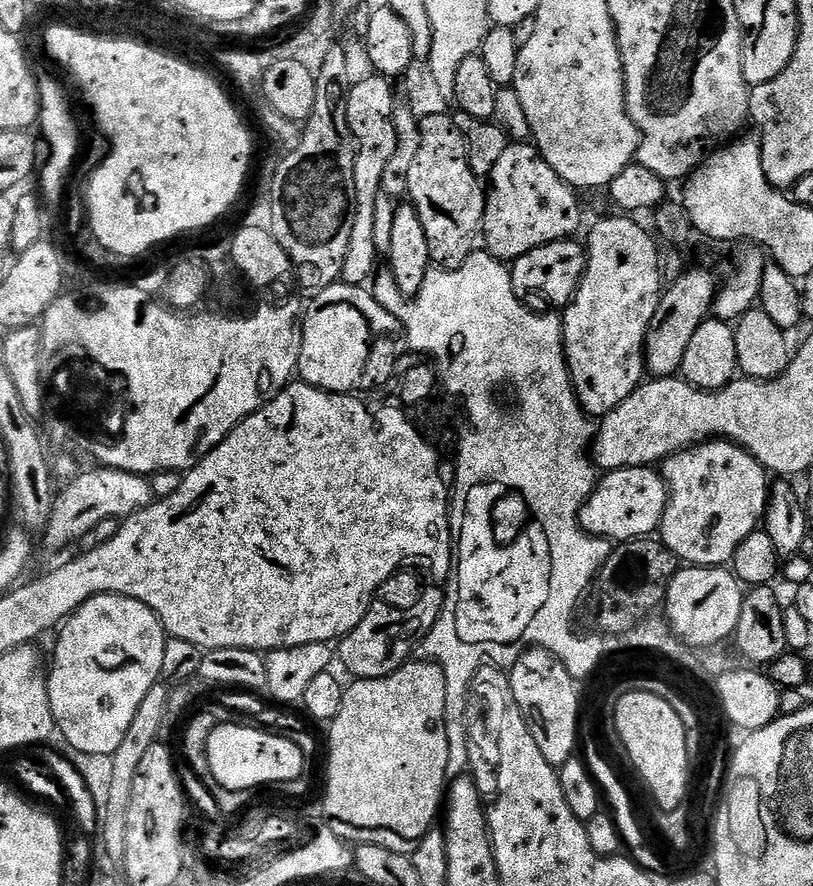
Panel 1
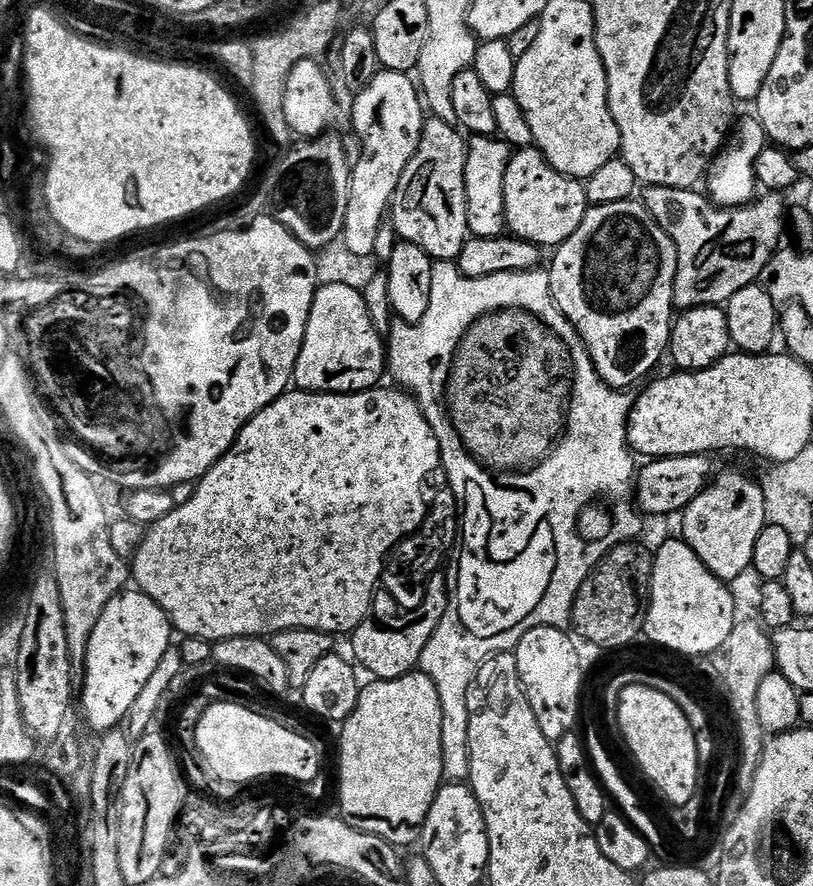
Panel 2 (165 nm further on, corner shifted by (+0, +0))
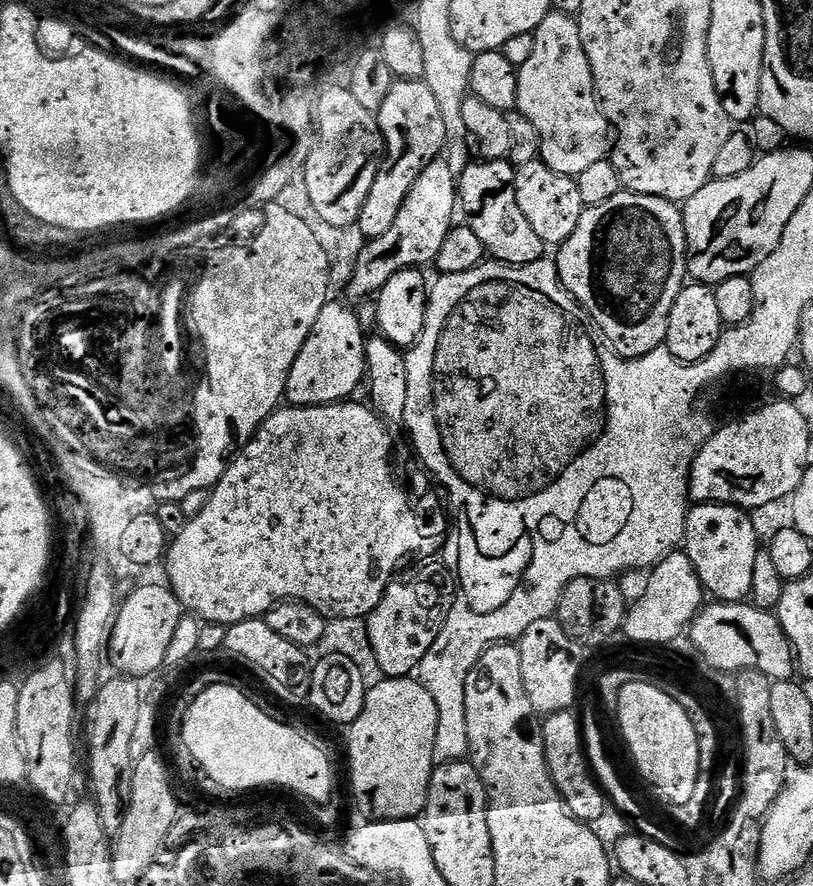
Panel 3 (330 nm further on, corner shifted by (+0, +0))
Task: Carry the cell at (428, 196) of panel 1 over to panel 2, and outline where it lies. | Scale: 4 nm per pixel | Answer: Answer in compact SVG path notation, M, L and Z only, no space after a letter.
M425 119L418 150L410 158L392 196L390 221L396 227L397 237L403 243L418 246L436 262L459 261L462 246L470 238L464 177L467 157L465 137L456 124Z

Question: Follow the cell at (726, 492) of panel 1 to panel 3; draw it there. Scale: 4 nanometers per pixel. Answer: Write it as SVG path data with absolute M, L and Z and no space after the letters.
M696 504L688 514L682 548L687 552L690 562L694 562L694 570L704 583L705 593L709 597L726 604L738 604L751 597L754 562L756 555L762 551L762 540L756 535L752 516L745 509L736 508L732 504Z

